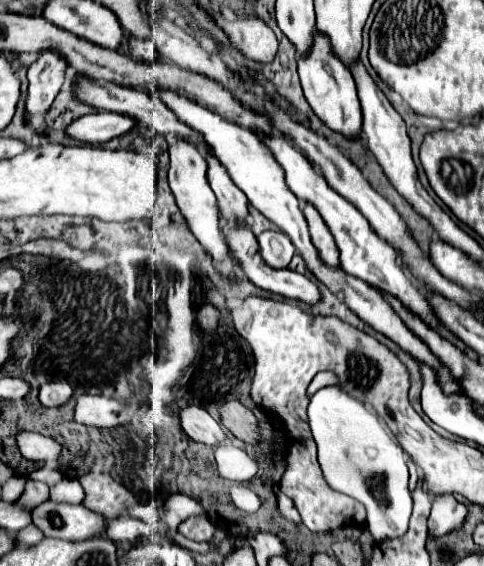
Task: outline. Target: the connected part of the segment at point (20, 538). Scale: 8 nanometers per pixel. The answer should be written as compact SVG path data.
M29 524L21 532L17 532L17 544L19 546L33 546L33 544L37 544L41 540L43 540L43 534L35 524Z

